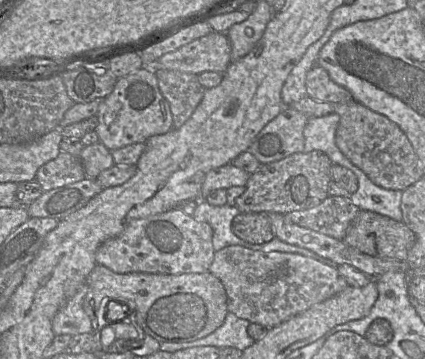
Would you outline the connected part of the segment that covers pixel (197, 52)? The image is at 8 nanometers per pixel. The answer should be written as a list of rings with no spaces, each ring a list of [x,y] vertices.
[[[212,31],[179,49],[161,56],[153,70],[177,70],[200,74],[205,71],[225,73],[231,63],[231,46],[226,32]]]

